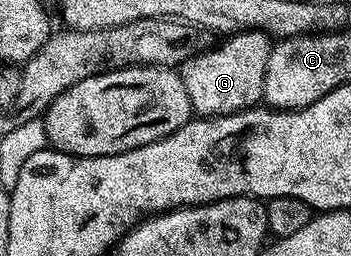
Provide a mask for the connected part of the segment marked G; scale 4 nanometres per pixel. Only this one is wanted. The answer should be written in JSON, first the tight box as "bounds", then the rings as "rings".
{"bounds":[179,30,274,118],"rings":[[[242,30],[218,42],[221,42],[218,46],[210,45],[201,53],[191,55],[179,67],[183,88],[187,88],[194,115],[202,118],[237,114],[258,105],[262,101],[267,60],[274,48],[269,35],[262,30]]]}

